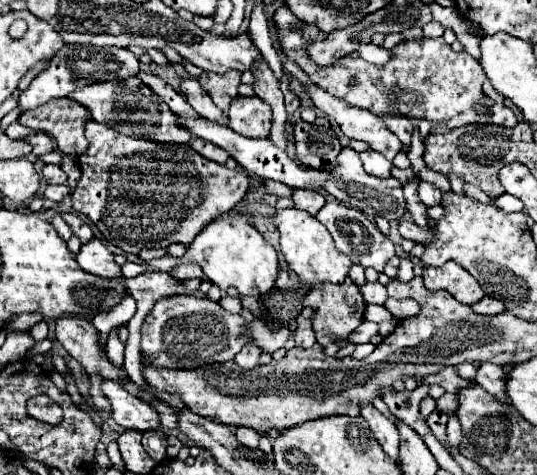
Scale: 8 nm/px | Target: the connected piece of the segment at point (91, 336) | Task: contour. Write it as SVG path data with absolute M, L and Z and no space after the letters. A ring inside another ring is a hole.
M79 316L59 318L55 328L55 338L69 352L69 356L73 356L77 362L83 364L87 374L101 372L107 380L119 382L121 370L107 360L107 354L103 350L99 350L97 344L99 334L89 320Z

